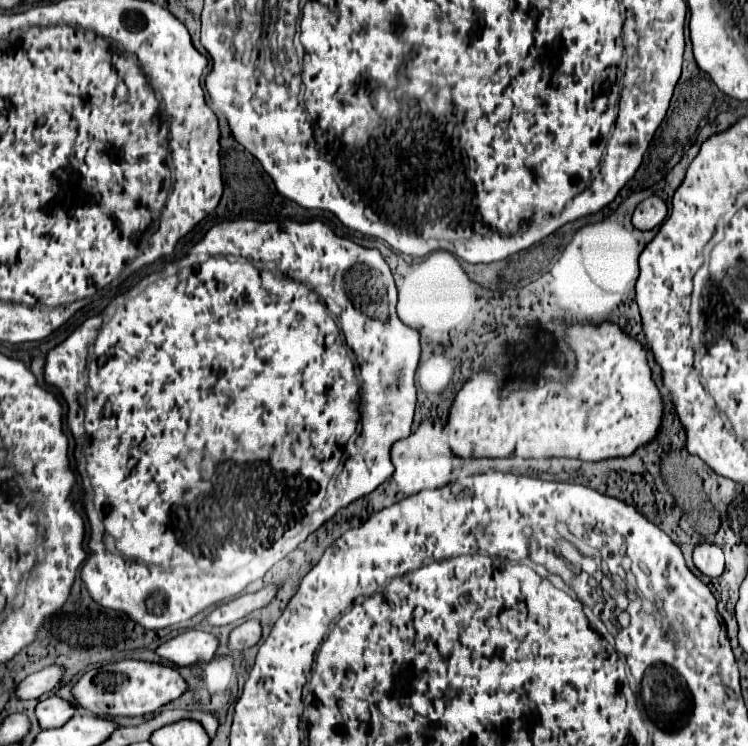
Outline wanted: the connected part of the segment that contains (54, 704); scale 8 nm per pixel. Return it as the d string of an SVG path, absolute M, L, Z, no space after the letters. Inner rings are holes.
M51 694L49 698L45 698L45 700L41 700L37 704L35 714L39 718L41 728L47 730L47 728L59 728L59 726L63 726L65 722L69 722L75 716L77 710L79 708L73 702L67 702L63 698Z

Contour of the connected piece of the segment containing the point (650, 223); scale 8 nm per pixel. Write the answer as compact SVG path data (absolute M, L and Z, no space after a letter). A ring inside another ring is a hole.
M651 196L643 200L633 214L633 226L639 230L653 230L667 216L667 204L659 196Z

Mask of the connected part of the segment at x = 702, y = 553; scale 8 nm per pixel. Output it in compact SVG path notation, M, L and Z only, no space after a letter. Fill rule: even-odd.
M711 542L697 544L697 548L693 550L693 562L705 576L711 576L711 578L721 576L723 568L725 568L723 550Z

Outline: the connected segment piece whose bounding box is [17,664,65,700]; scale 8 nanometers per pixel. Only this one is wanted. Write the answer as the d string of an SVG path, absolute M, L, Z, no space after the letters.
M47 666L31 676L27 676L19 686L17 686L17 696L27 700L27 698L41 698L43 694L49 694L57 688L57 684L63 680L65 668L63 666Z

